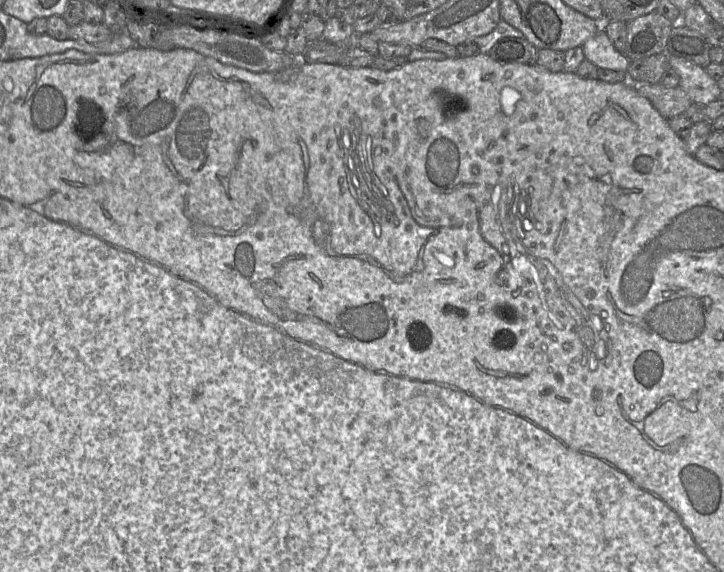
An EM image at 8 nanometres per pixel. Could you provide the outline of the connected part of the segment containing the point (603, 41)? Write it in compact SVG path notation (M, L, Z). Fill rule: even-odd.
M603 28L582 46L585 58L601 69L626 72L630 60L619 52Z

